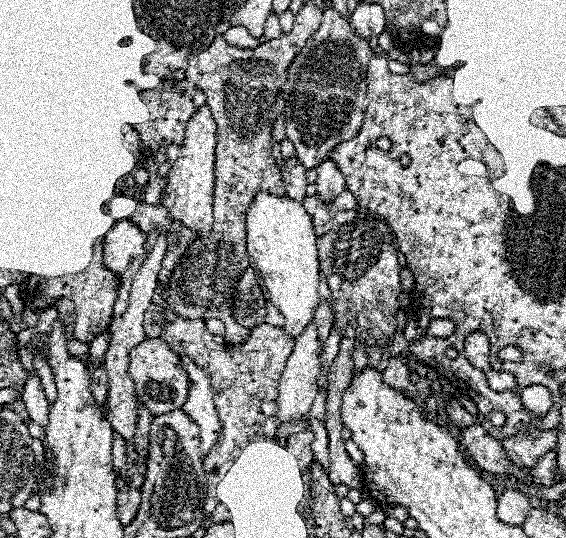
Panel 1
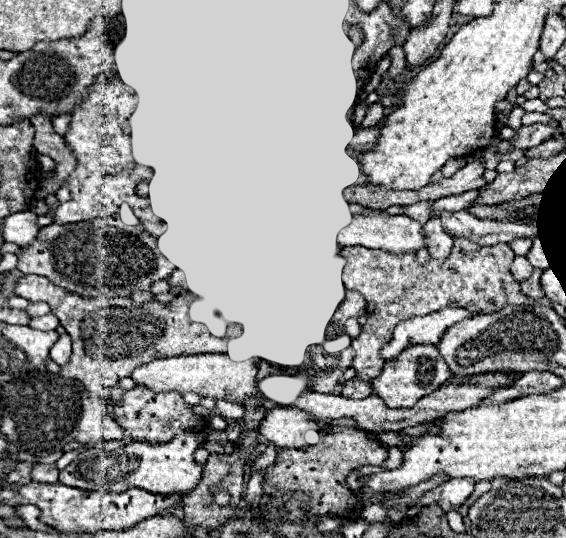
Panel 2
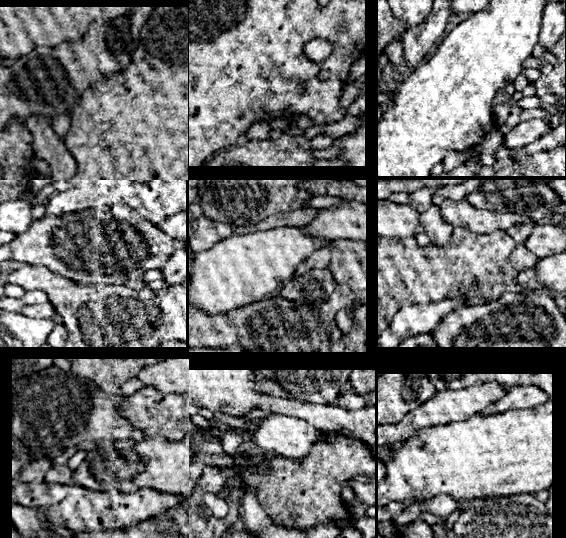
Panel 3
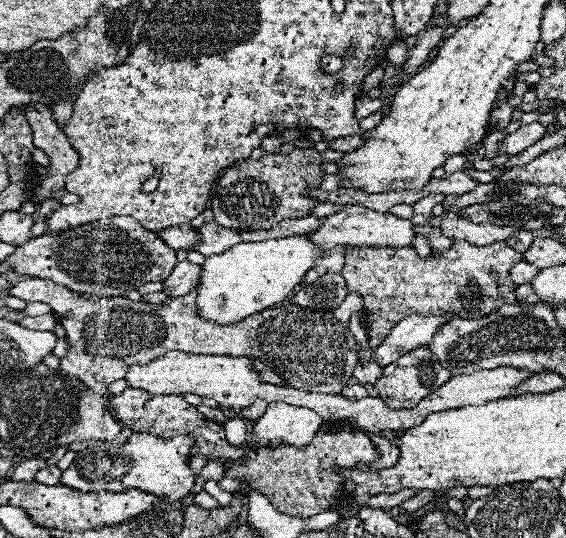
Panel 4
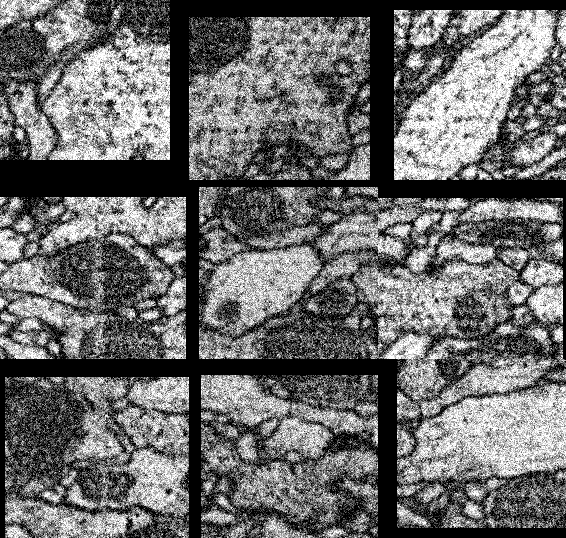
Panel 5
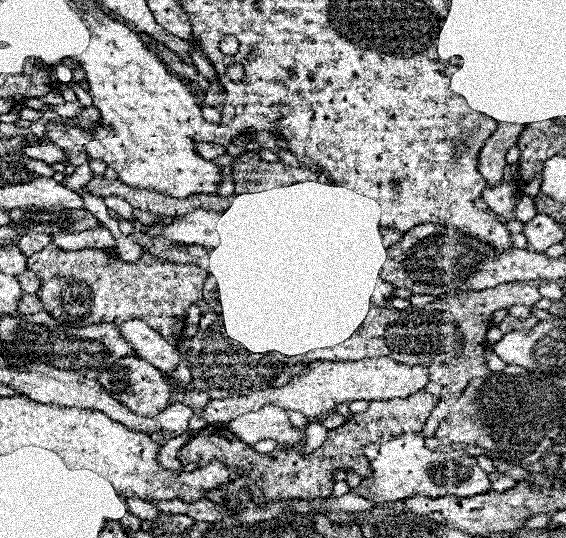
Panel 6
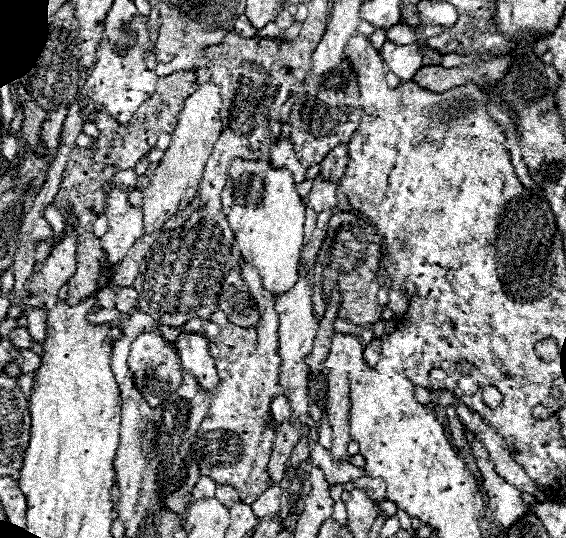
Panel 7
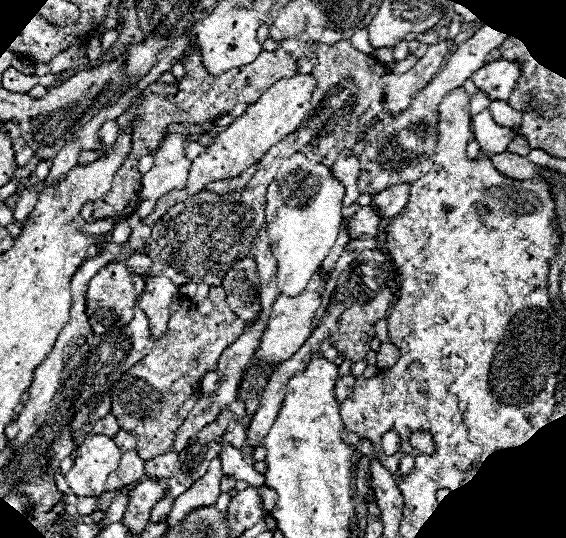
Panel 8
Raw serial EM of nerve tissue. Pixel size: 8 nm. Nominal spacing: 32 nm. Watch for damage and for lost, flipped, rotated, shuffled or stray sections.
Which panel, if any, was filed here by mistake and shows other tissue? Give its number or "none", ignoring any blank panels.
none

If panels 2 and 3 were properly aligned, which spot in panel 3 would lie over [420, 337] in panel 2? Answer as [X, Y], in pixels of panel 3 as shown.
[420, 325]

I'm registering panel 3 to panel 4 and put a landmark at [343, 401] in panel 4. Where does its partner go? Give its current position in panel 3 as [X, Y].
[340, 411]

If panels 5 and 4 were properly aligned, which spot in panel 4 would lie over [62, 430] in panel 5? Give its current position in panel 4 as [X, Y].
[58, 412]

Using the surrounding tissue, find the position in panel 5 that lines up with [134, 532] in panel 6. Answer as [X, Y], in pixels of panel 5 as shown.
[434, 518]

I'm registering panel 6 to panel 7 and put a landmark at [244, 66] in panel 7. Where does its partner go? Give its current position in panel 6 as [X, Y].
[454, 350]

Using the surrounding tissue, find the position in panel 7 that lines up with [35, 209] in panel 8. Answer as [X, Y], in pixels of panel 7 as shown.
[47, 319]

